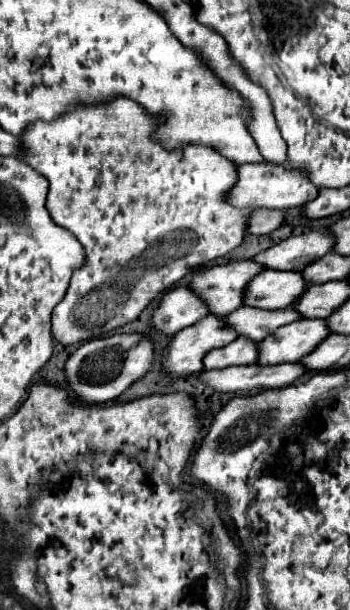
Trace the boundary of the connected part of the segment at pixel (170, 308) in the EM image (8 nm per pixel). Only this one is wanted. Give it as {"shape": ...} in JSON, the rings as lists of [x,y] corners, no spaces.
{"shape":[[[176,286],[164,294],[158,310],[152,316],[152,324],[156,330],[172,336],[208,314],[210,308],[204,298],[196,296],[196,292],[186,286]]]}

